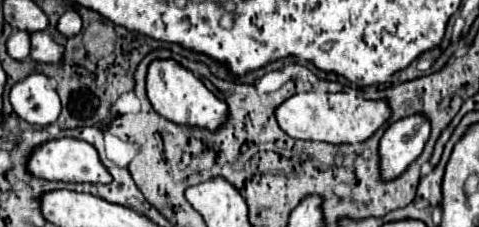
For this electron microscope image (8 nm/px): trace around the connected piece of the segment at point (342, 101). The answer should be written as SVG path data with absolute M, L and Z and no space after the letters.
M297 93L275 107L275 119L287 135L295 139L325 141L333 145L341 143L363 143L367 141L387 119L391 117L391 107L387 99L367 101L349 93Z

